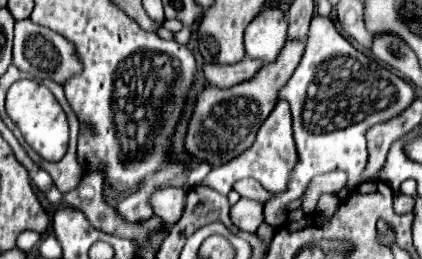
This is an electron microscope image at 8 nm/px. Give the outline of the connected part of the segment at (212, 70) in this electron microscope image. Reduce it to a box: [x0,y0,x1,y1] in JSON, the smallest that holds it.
[202,58,262,88]

